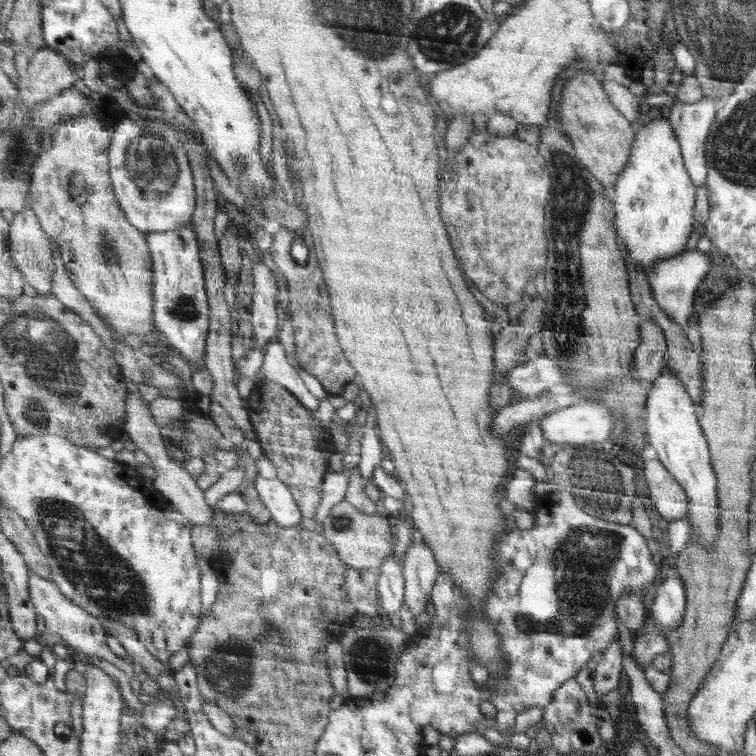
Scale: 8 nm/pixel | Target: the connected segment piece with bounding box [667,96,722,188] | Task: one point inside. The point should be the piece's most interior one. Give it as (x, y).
(691, 122)

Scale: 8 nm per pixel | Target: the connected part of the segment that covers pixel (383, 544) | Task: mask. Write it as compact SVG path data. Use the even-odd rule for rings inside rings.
M340 501L336 506L332 507L332 510L328 513L328 516L322 522L322 534L335 545L336 551L340 558L343 559L345 564L350 567L354 567L360 570L379 570L382 564L394 554L394 548L392 547L392 533L390 533L390 525L388 524L388 514L382 509L378 510L372 516L368 516L362 510L358 509L350 501Z

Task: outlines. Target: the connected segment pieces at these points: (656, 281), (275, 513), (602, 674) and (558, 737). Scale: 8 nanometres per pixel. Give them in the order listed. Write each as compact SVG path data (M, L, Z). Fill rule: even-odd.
M698 249L674 255L670 259L656 262L654 267L650 267L645 274L649 285L652 288L654 301L666 316L686 329L686 320L692 314L692 302L694 302L694 292L700 286L702 278L710 270L710 256Z
M258 475L253 482L260 500L271 514L271 520L278 525L291 527L299 525L304 517L296 504L290 489L280 479L266 479Z
M616 636L616 641L612 641L611 647L599 657L598 666L592 674L594 692L598 698L619 687L622 662L624 662L624 652L620 646L620 636Z
M576 678L564 682L554 693L552 702L543 710L544 724L542 726L550 733L552 744L558 754L567 755L580 749L585 753L596 753L596 750L602 746L598 729L603 716L595 713L595 710L590 707L586 693L582 691Z

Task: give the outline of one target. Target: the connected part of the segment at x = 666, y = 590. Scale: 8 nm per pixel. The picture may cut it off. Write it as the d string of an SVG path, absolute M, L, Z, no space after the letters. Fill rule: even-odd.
M669 577L658 588L651 605L649 620L655 620L663 628L663 634L674 631L683 623L686 614L687 593L685 581L681 578Z

